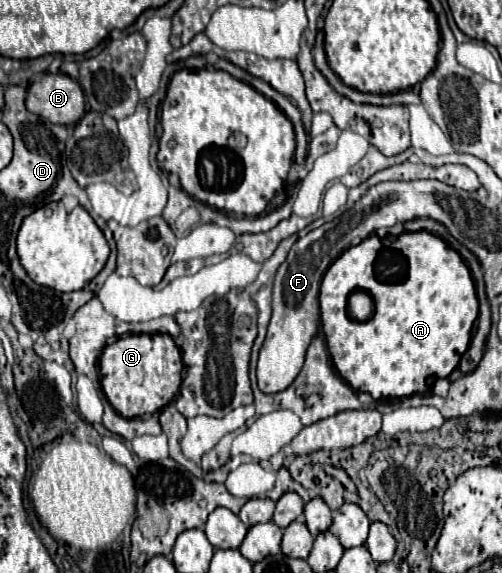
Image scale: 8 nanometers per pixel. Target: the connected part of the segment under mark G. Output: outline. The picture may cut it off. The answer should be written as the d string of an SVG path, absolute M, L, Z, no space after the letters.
M129 334L107 344L99 358L101 386L109 404L123 418L153 414L167 406L181 386L181 352L169 334Z

